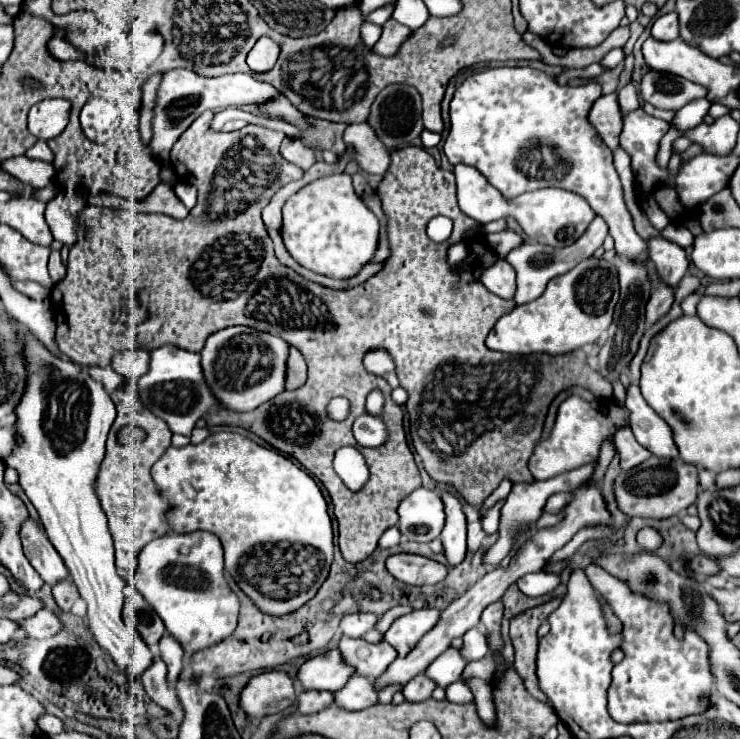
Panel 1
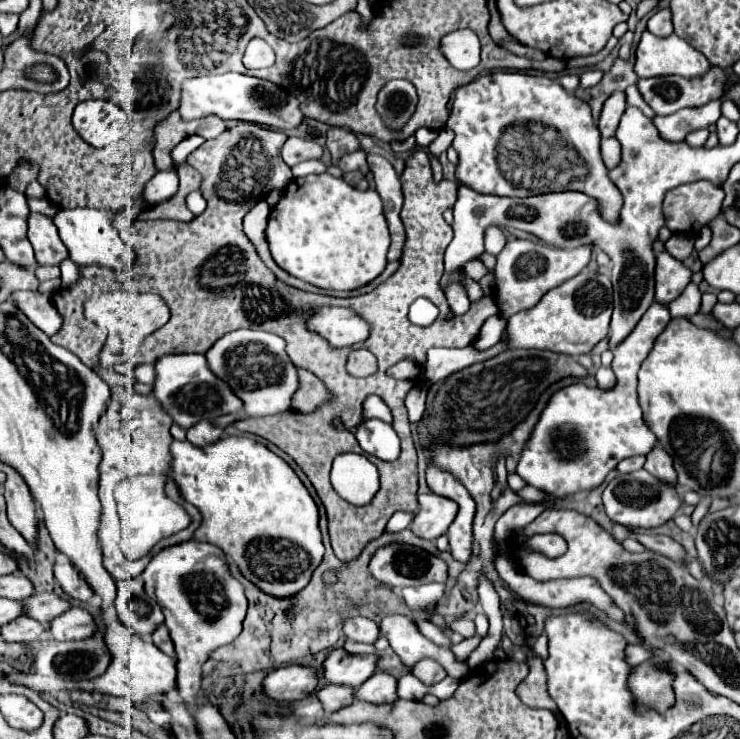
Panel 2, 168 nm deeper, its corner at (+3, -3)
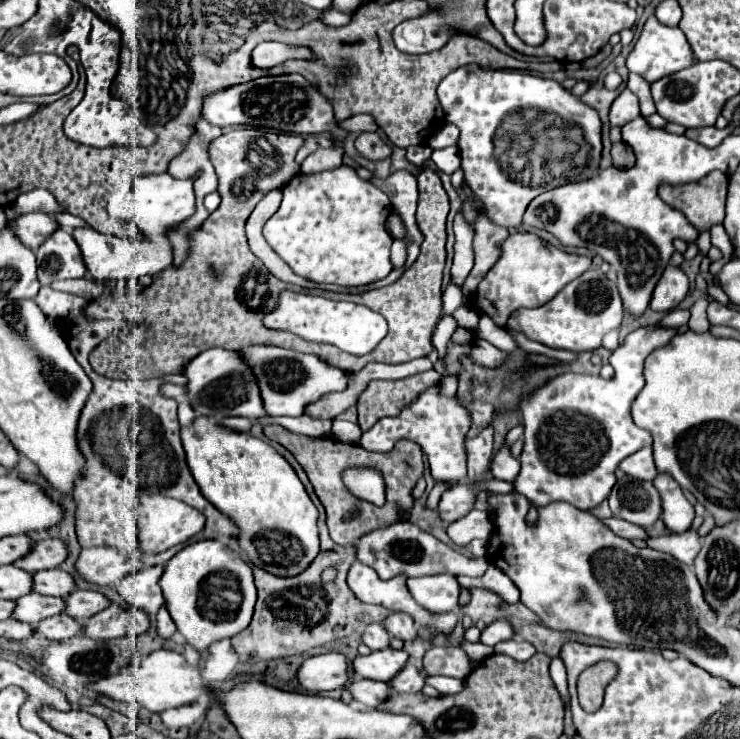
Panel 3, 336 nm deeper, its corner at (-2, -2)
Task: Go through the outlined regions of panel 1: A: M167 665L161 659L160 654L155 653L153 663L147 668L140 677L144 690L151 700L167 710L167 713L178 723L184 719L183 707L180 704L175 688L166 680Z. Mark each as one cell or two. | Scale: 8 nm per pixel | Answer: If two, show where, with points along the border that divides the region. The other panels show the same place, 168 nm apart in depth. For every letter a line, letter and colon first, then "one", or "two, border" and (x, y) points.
A: one

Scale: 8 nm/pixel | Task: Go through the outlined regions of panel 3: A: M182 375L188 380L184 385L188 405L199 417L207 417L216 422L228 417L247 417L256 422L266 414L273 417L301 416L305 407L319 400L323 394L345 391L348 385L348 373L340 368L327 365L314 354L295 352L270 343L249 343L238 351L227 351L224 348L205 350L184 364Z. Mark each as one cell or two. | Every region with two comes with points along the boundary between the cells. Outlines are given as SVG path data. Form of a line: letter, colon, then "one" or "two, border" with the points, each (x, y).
A: two, border (238, 351), (244, 364), (254, 376), (259, 397), (266, 413)

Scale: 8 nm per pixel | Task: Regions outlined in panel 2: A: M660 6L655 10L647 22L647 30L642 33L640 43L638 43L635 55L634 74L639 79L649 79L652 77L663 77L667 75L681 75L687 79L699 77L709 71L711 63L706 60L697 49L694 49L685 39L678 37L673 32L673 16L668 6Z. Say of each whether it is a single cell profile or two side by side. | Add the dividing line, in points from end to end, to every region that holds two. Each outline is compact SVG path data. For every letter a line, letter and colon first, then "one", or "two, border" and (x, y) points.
A: two, border (647, 30), (658, 36), (666, 36), (673, 32)

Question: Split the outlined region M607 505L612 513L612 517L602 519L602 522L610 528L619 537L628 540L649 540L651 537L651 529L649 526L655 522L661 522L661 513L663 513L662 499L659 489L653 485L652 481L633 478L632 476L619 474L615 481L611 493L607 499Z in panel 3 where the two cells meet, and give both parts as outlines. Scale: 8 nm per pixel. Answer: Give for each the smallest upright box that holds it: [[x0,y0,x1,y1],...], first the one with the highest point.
[[607,474,662,530],[602,516,652,541]]

